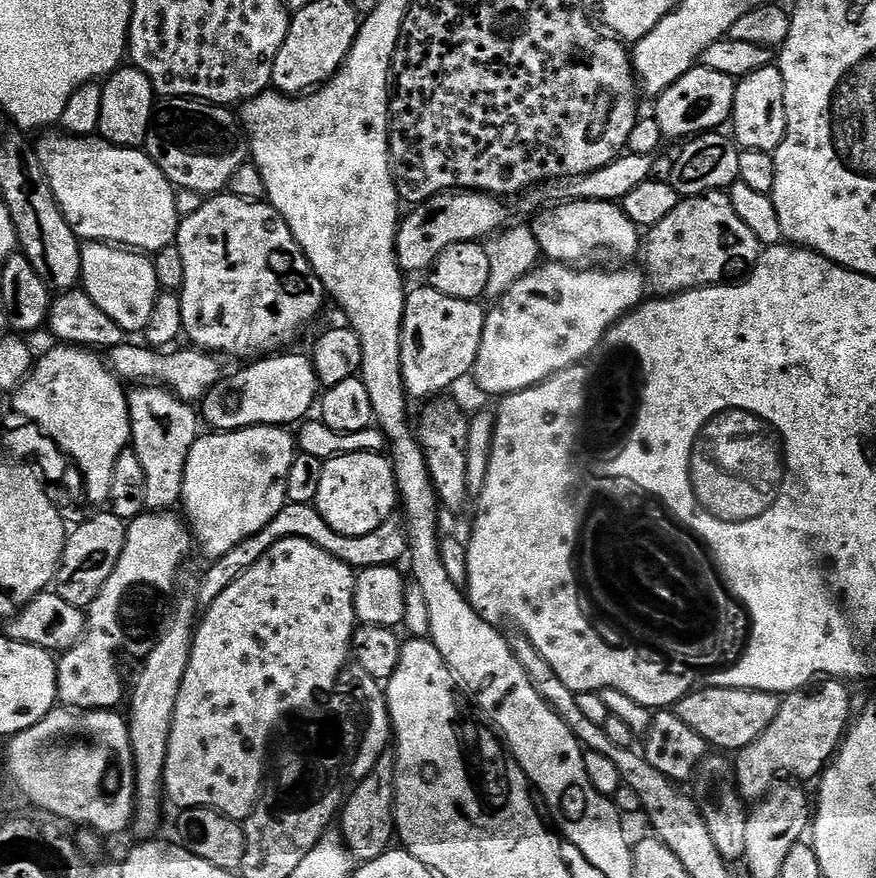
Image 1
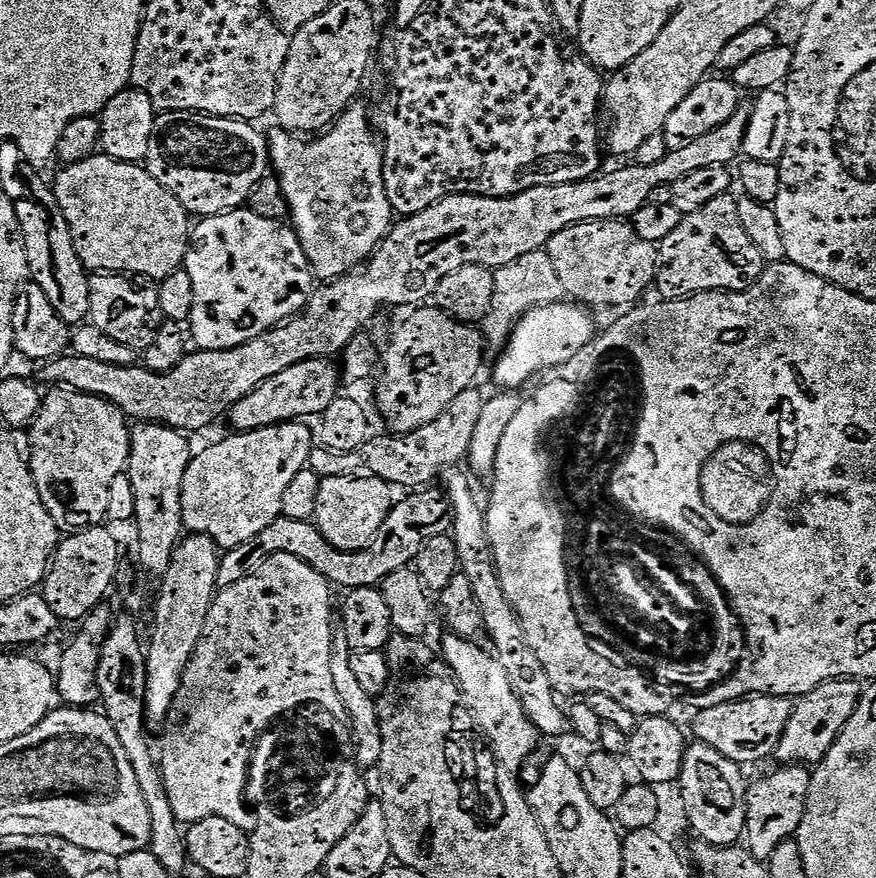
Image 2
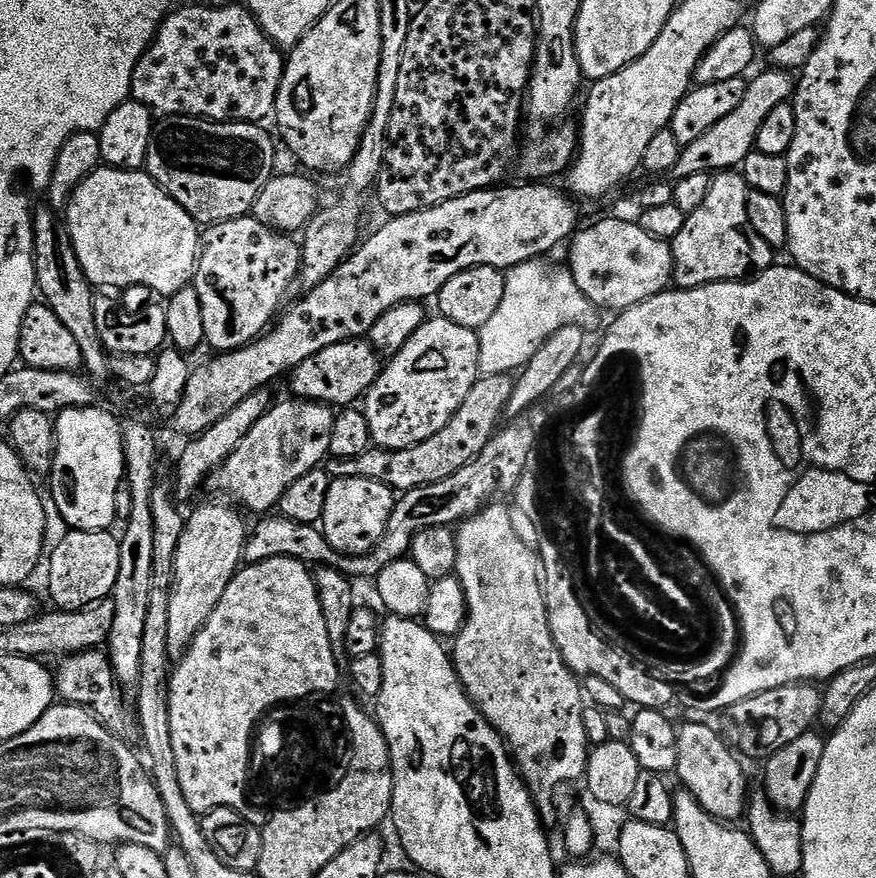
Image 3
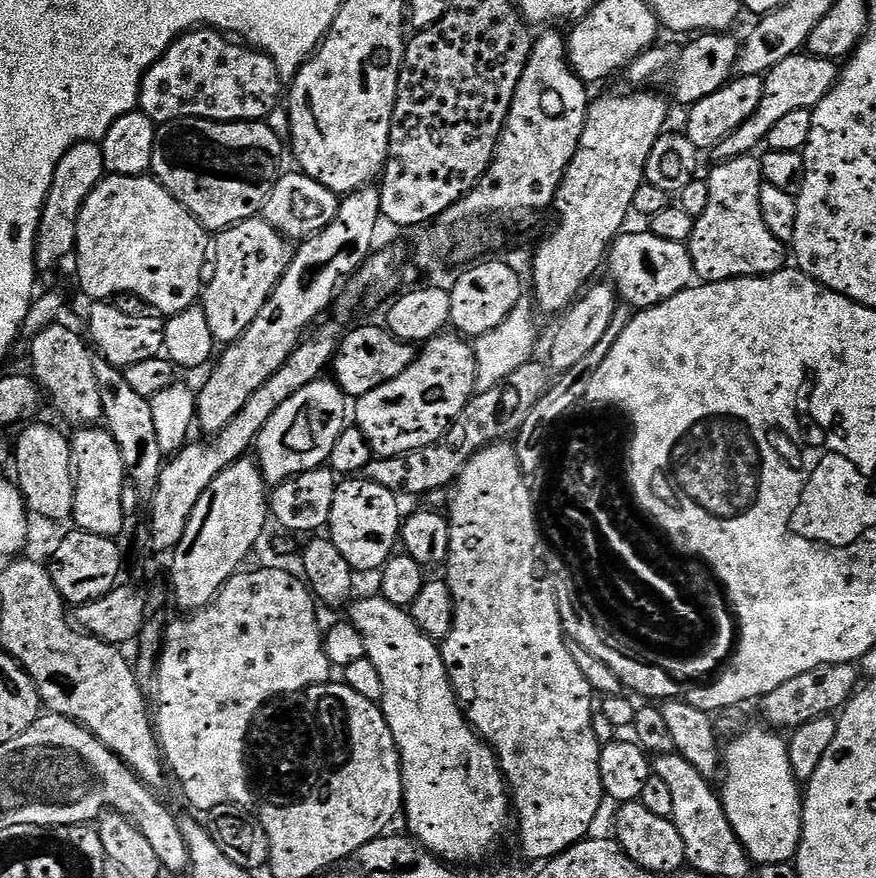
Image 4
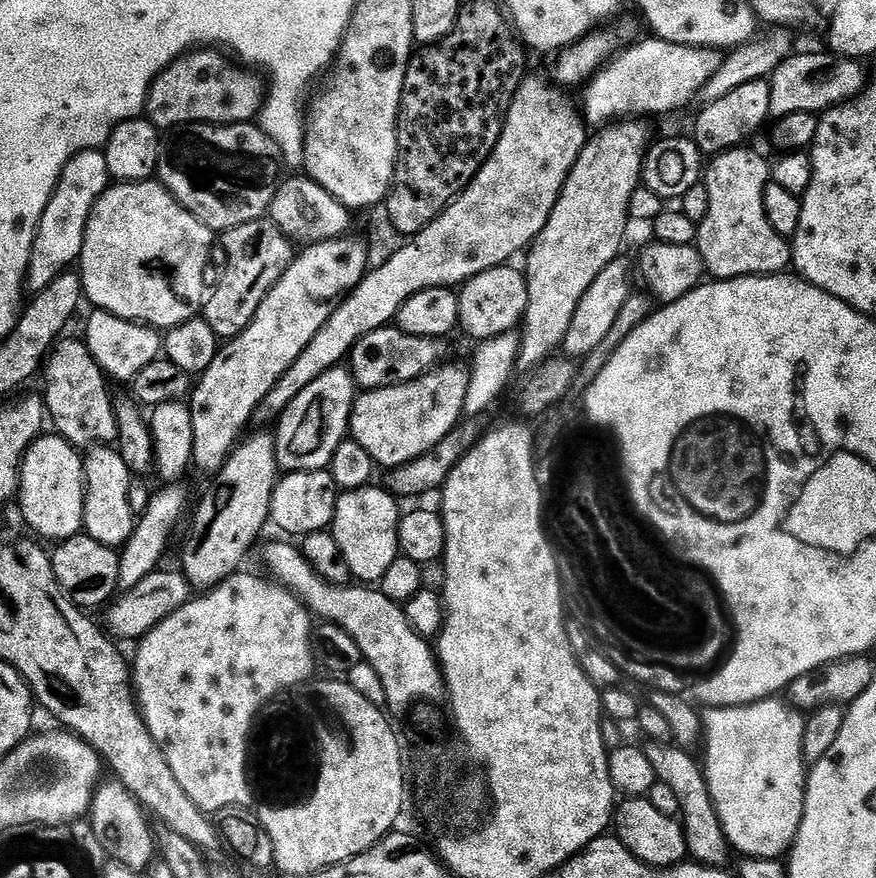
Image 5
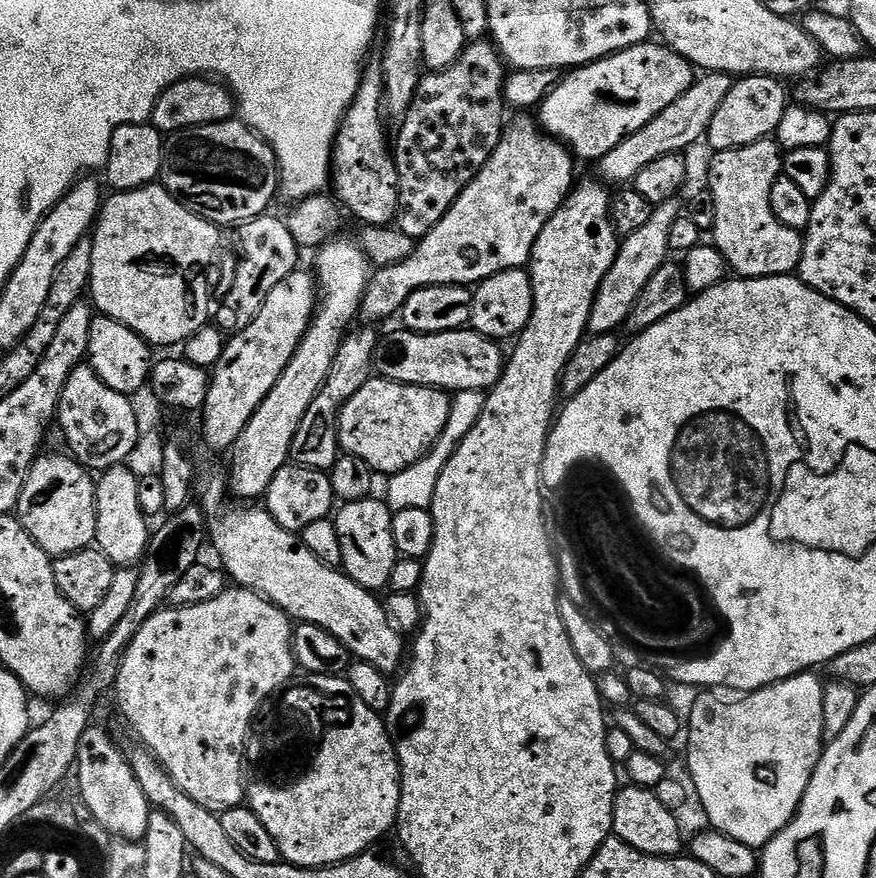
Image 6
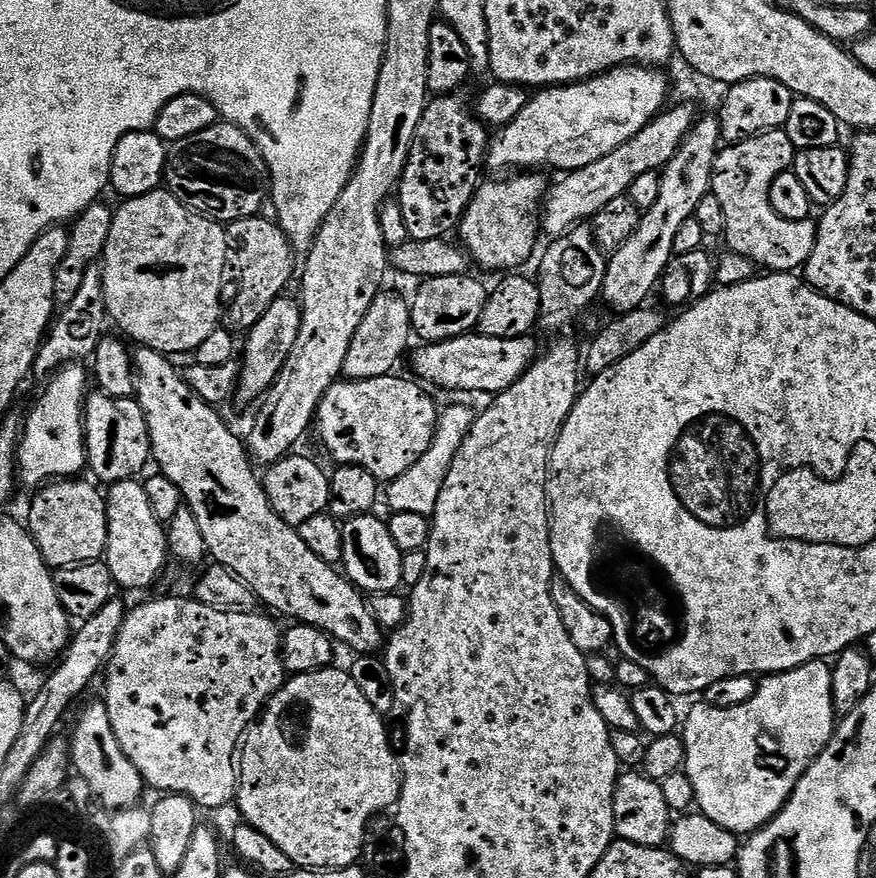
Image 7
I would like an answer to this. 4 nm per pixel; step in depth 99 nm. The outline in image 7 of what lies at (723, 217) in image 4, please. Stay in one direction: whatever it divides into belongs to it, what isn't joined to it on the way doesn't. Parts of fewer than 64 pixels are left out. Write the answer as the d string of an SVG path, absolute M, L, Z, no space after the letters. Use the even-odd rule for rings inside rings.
M777 130L721 147L714 162L710 192L722 202L726 216L722 240L728 243L727 251L750 258L757 269L769 273L799 273L814 254L817 221L787 220L774 214L774 206L770 206L770 182L791 169L797 151L787 132Z

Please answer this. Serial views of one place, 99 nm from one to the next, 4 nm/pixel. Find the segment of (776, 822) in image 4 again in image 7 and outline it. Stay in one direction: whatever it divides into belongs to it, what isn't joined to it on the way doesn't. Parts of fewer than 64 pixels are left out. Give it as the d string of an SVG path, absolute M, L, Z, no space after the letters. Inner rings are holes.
M823 659L812 660L809 664L803 664L789 672L765 675L761 680L764 681L757 686L756 693L749 700L744 700L741 704L732 704L729 708L715 708L712 704L696 704L689 710L688 716L686 712L682 720L685 755L683 771L687 772L690 782L694 782L695 807L703 816L710 818L710 822L718 822L718 826L737 834L751 834L760 831L765 824L769 824L783 810L784 803L790 799L793 790L806 774L808 767L820 757L822 750L832 741L832 734L838 727L838 717L834 710L834 698L832 697L832 670Z

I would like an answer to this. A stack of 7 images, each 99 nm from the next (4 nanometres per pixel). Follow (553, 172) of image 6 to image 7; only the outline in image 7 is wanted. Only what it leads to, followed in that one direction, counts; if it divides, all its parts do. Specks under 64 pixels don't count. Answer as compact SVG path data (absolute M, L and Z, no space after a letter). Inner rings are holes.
M528 170L523 174L512 174L509 180L504 178L485 179L480 187L476 189L474 198L470 206L464 212L464 217L460 219L458 229L459 243L464 252L470 257L473 265L485 268L488 272L500 272L508 274L513 270L520 270L524 263L532 256L532 251L536 248L536 235L542 232L542 205L550 191L549 181L544 181L543 175L535 171Z

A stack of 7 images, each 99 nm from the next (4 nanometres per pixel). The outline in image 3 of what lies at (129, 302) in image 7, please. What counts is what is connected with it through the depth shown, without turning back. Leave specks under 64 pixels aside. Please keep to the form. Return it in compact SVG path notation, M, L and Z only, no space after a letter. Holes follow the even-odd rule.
M101 166L95 168L90 175L74 190L74 194L68 200L66 209L66 231L72 240L78 262L82 266L84 276L93 286L101 284L104 288L132 288L135 284L141 284L144 288L153 288L160 298L169 298L176 292L193 283L196 274L196 265L202 251L202 232L196 220L185 210L179 202L164 188L160 187L147 171L133 170L130 168L114 168Z

